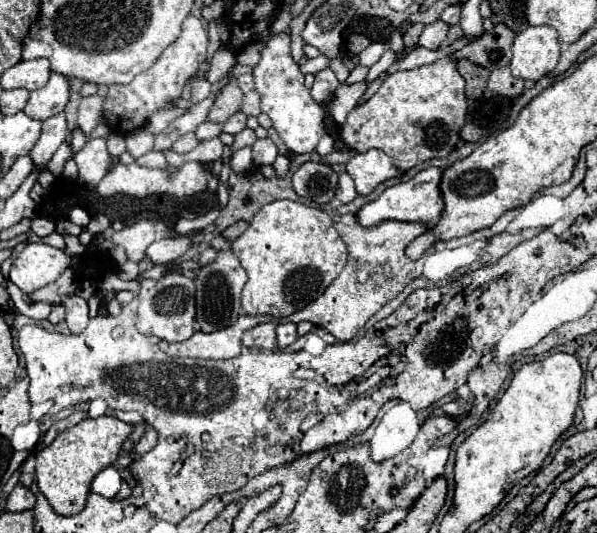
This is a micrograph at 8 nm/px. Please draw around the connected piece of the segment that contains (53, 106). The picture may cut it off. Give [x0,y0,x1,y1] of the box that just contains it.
[23,73,69,119]

